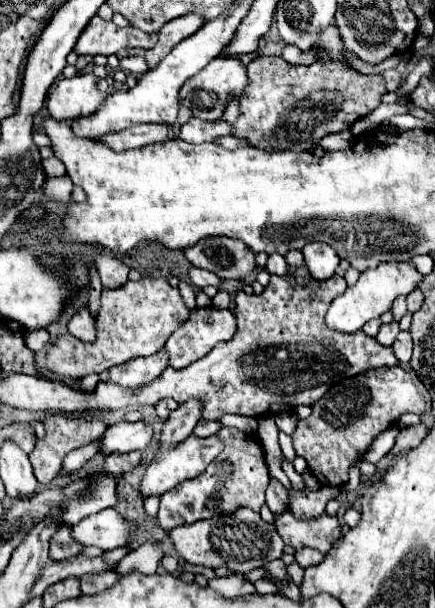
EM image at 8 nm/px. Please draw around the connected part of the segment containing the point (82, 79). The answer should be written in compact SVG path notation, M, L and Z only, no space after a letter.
M79 73L73 79L63 77L53 85L47 97L49 115L57 121L89 117L105 101L107 89L107 81L95 77L93 73Z

